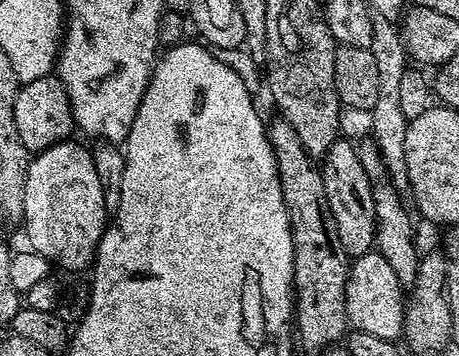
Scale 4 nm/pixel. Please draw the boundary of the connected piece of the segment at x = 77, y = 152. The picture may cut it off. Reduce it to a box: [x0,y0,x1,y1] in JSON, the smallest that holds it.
[25,141,107,271]

